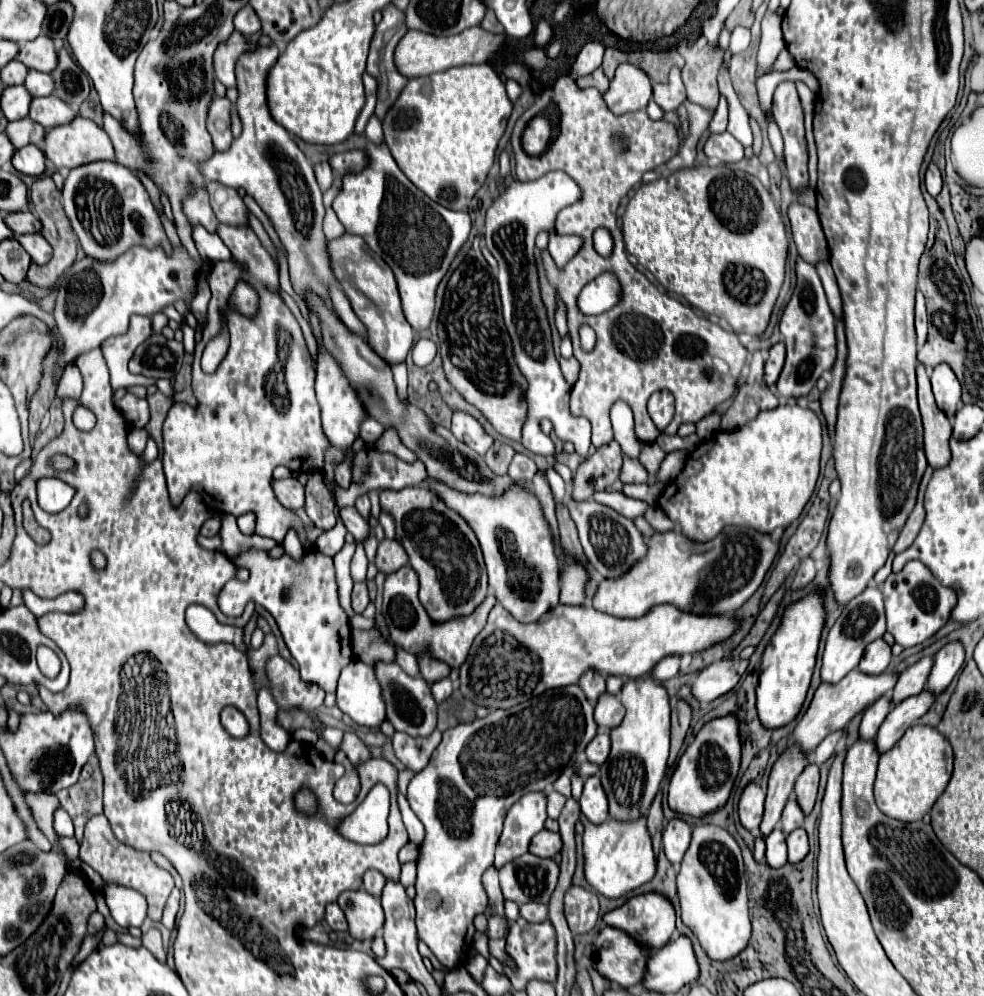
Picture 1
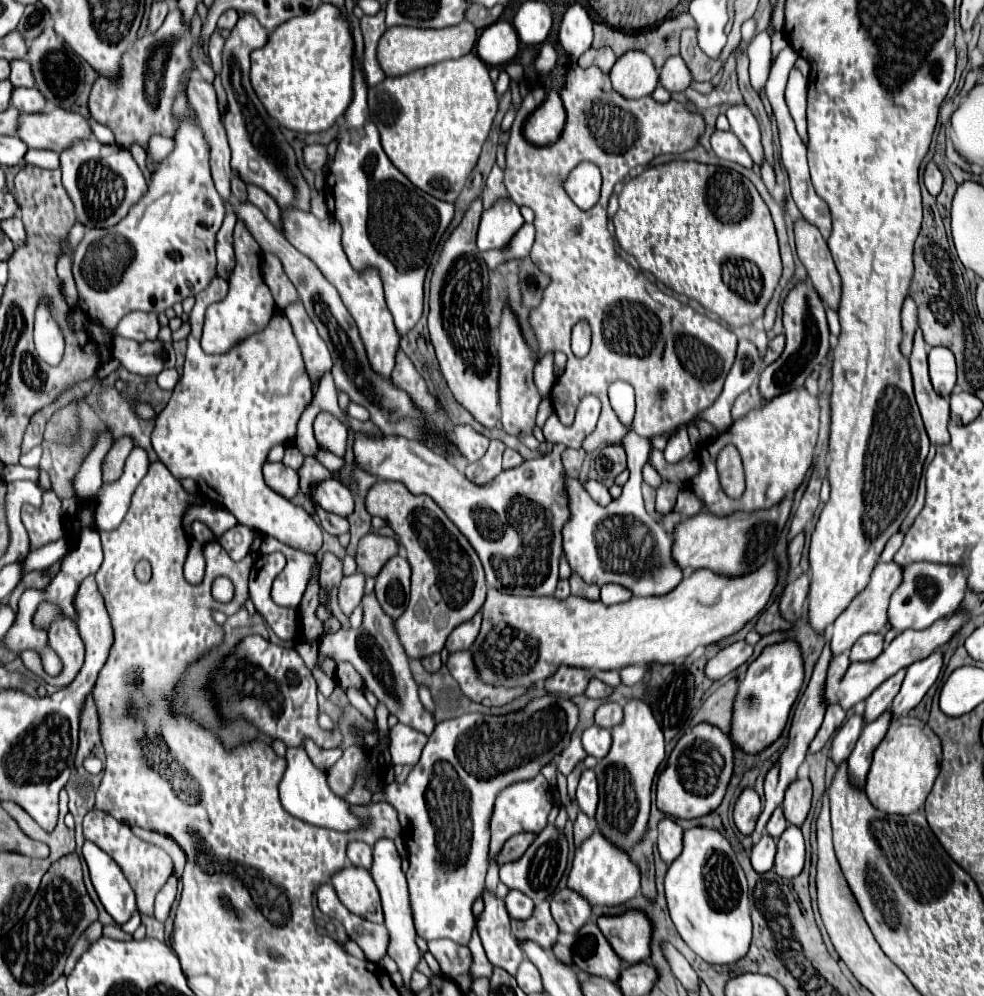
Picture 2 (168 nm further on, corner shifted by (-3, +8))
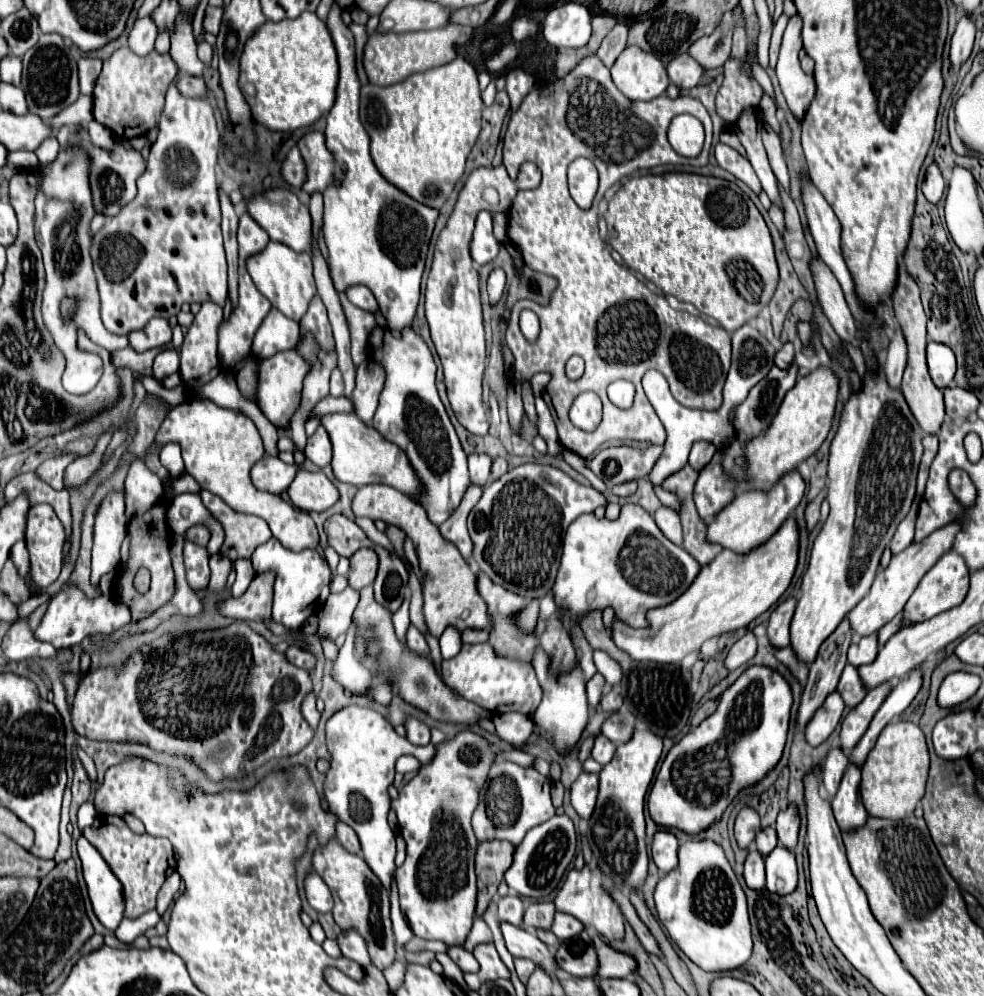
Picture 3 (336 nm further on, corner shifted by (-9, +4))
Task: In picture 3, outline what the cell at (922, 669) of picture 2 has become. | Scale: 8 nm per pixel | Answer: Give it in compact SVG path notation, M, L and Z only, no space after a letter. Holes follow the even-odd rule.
M915 669L905 681L901 681L893 693L885 699L885 703L881 705L881 709L877 711L877 715L873 717L865 737L859 741L857 749L853 751L853 757L851 761L857 763L857 765L863 765L865 757L869 755L869 751L873 749L879 733L885 729L885 725L897 717L901 717L901 713L913 703L913 699L917 697L917 693L921 691L923 687L923 673L919 669Z

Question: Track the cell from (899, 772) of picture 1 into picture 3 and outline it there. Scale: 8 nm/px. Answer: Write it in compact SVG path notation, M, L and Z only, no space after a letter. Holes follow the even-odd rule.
M893 721L879 735L875 747L863 763L861 797L869 815L885 819L905 819L913 815L925 795L929 777L929 749L919 725L911 721Z

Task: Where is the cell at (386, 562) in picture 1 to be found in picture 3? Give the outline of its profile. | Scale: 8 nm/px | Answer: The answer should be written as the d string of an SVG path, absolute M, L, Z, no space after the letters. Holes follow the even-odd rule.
M365 547L359 549L355 555L351 555L351 569L349 569L349 585L353 589L363 589L367 585L373 585L377 577L379 557L373 549Z

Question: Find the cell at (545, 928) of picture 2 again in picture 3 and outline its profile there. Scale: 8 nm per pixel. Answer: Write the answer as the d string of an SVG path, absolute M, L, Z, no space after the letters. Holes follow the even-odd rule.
M533 903L525 909L523 929L527 929L527 931L537 931L537 929L549 931L553 925L553 915L555 915L553 903Z

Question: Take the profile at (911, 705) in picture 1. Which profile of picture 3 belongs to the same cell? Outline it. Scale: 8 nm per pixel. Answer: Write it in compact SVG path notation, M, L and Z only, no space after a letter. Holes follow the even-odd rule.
M849 763L843 775L843 781L839 785L839 791L831 803L839 829L843 831L861 827L861 823L865 823L869 817L861 801L859 785L861 785L861 765Z

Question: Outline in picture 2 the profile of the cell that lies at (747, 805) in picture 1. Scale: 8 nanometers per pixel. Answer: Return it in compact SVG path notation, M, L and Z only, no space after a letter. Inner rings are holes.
M745 789L745 791L739 795L739 799L737 799L737 803L735 803L735 811L733 811L737 829L739 829L743 835L751 835L753 829L755 829L755 823L757 823L759 813L761 813L759 795L757 795L753 789Z

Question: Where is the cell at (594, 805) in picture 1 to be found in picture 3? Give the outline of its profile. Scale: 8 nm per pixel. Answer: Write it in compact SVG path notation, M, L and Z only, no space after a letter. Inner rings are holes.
M585 771L573 783L571 803L581 819L591 817L591 813L595 809L595 801L597 801L597 787L599 787L599 777L593 773L585 773Z

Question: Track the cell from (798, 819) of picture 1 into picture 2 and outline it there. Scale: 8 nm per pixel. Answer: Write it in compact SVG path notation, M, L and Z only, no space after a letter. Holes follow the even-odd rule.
M777 807L777 809L773 811L773 815L771 815L771 819L767 821L765 831L767 831L769 837L777 839L777 837L781 837L781 833L785 831L785 827L787 827L787 821L785 821L785 817L783 817L783 809Z

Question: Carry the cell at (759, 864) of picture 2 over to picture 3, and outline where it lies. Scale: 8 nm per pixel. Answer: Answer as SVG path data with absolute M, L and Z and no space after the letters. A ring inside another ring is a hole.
M749 847L743 877L745 877L747 887L751 887L751 889L763 889L765 887L765 857L761 853L757 853L757 849Z

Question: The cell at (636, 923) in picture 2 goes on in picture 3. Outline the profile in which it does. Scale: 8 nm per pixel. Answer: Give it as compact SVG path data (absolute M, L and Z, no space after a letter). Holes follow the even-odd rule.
M595 935L593 937L593 945L597 945L597 955L601 957L601 969L597 973L595 979L599 977L615 977L615 979L621 979L621 977L629 977L637 971L637 961L633 955L629 953L623 953L623 951L617 951L613 949L611 945L607 945L603 941L601 935Z

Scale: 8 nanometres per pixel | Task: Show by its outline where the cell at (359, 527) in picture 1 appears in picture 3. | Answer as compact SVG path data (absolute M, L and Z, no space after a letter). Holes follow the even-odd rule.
M301 469L289 485L289 497L295 507L303 511L327 511L339 501L339 491L325 473L311 473Z

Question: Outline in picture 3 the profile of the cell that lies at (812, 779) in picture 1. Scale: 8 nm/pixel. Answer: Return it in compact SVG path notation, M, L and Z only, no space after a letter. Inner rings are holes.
M795 803L787 805L779 817L777 817L777 837L779 837L779 845L785 845L787 849L795 849L797 845L797 837L799 837L799 827L801 827L801 815Z

